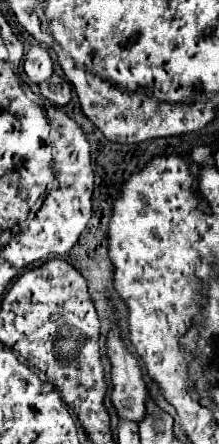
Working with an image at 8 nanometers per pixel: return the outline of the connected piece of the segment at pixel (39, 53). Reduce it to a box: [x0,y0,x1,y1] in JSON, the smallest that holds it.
[23,46,53,84]

